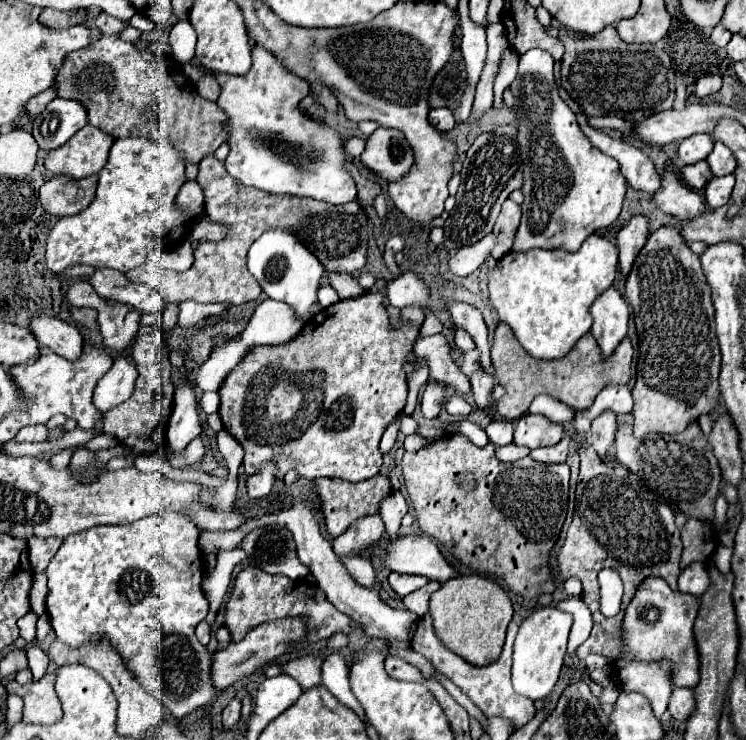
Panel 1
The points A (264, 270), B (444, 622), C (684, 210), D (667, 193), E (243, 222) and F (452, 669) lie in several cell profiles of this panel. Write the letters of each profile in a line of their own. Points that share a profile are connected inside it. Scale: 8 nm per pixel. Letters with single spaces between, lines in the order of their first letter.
A
B
C D
E
F

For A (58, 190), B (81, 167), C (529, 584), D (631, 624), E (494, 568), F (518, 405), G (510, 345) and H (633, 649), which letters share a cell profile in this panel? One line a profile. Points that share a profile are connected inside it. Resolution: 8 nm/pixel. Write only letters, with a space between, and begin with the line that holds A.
A
B
C E
D H
F G

